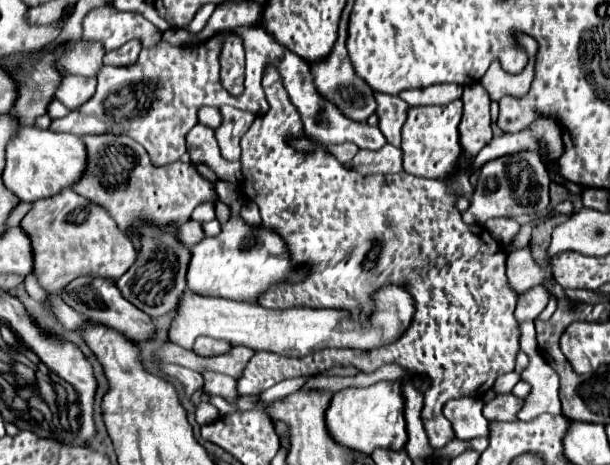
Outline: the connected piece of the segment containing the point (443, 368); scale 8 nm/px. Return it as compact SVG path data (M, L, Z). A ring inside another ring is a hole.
M267 67L265 73L263 73L263 89L265 89L265 95L267 95L267 101L269 101L269 111L263 115L263 117L257 117L255 123L251 125L251 129L241 137L241 149L243 149L243 155L241 155L241 165L243 165L243 183L241 183L241 193L245 199L257 203L259 211L261 211L261 219L263 219L263 225L277 231L287 247L289 247L289 253L291 253L291 259L295 263L305 263L311 267L311 273L307 279L303 279L301 283L295 283L295 285L287 285L287 283L281 283L277 287L271 287L261 299L259 299L259 305L263 307L271 307L271 309L287 309L287 307L293 307L293 305L307 305L307 307L323 307L323 309L347 309L353 319L367 319L367 315L371 313L373 309L373 303L371 303L371 295L383 285L383 283L399 283L399 285L405 285L409 289L409 293L413 295L415 299L415 305L417 305L417 313L415 313L415 319L411 323L411 327L395 341L395 343L389 343L385 347L379 347L379 349L373 349L373 357L367 357L369 353L365 351L353 351L353 349L323 349L323 351L315 351L313 355L305 355L305 357L283 357L283 355L275 355L275 353L269 353L269 351L257 351L251 361L247 363L245 371L243 371L243 377L237 381L237 389L239 389L240 395L258 395L263 393L265 389L273 387L275 385L275 379L291 379L291 377L307 377L307 375L315 375L323 369L329 369L333 365L355 365L359 367L363 373L369 373L369 371L375 371L379 369L381 365L385 363L397 363L401 367L405 367L407 371L411 371L411 375L425 375L431 379L431 387L429 391L425 393L425 407L423 407L423 423L425 423L425 431L427 431L427 437L429 437L429 443L433 449L441 449L449 443L449 439L453 439L453 429L451 429L451 423L443 417L443 405L451 399L461 399L465 397L465 391L477 391L483 387L483 385L493 385L493 381L503 375L503 373L509 373L513 371L515 367L515 357L517 357L517 351L519 351L519 337L521 337L521 331L519 331L519 323L515 321L513 317L513 311L515 311L515 301L517 301L517 293L513 291L513 287L509 287L509 281L507 281L507 275L505 275L505 251L503 247L485 231L485 227L481 225L465 225L463 219L461 219L461 213L457 211L457 193L451 189L451 183L459 177L459 175L453 175L453 179L445 179L447 175L451 175L457 167L457 159L461 157L461 149L465 151L465 159L473 159L473 155L477 155L489 141L489 145L475 157L475 161L471 163L471 167L481 167L485 165L487 161L491 159L497 159L497 157L503 157L503 155L509 155L513 151L521 151L521 149L535 149L539 151L539 145L537 145L537 139L545 139L547 145L549 145L549 155L553 155L553 159L557 159L557 155L561 155L563 151L563 141L561 141L561 129L559 125L553 121L553 119L539 119L535 121L529 131L519 131L519 133L505 133L501 137L493 137L491 135L491 117L489 117L489 95L487 91L479 85L479 83L471 83L471 85L465 85L465 91L463 91L463 97L459 101L451 101L449 105L445 107L411 107L409 109L409 117L407 117L407 123L403 127L403 143L401 143L401 149L403 149L403 169L399 175L381 175L381 173L369 173L369 175L361 175L359 171L355 169L347 169L343 167L333 155L325 153L325 151L315 151L313 155L303 155L299 151L295 151L289 143L287 143L287 137L289 135L295 135L295 137L301 137L303 135L303 125L301 125L301 117L297 113L297 107L293 107L283 83L281 83L281 77L279 77L279 71L275 67ZM373 243L381 243L383 247L383 253L381 253L381 259L377 263L377 267L371 271L371 273L365 273L361 271L361 263L365 259L365 253L367 249L371 249Z

